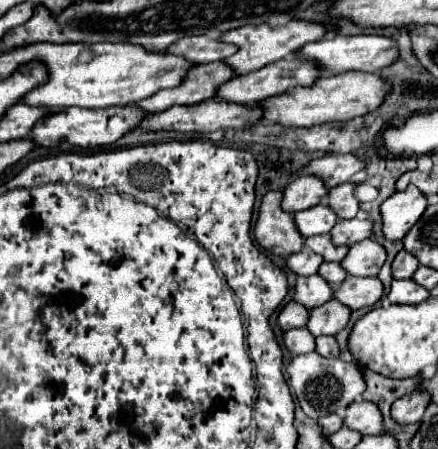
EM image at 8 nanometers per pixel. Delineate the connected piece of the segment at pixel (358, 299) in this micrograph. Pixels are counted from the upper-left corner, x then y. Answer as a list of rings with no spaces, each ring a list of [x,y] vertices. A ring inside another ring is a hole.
[[[348,276],[334,292],[334,298],[346,304],[352,310],[360,310],[364,306],[374,306],[384,294],[384,286],[378,278],[356,278]]]

